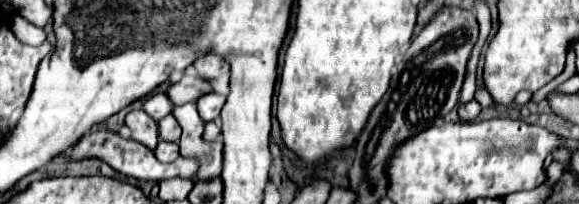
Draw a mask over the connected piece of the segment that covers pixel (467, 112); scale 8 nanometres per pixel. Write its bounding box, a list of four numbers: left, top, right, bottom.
[459,100,481,122]

